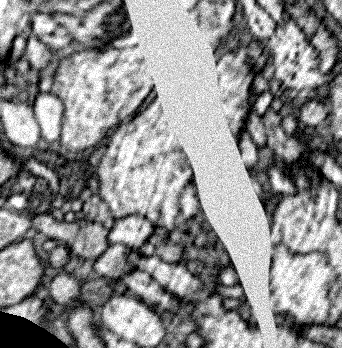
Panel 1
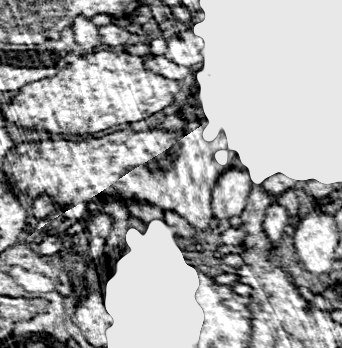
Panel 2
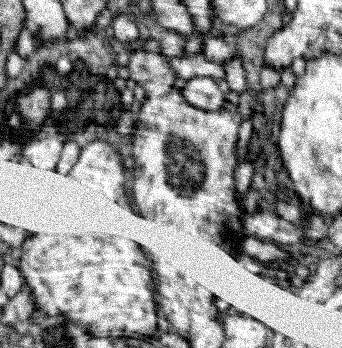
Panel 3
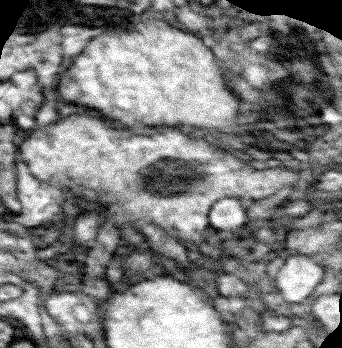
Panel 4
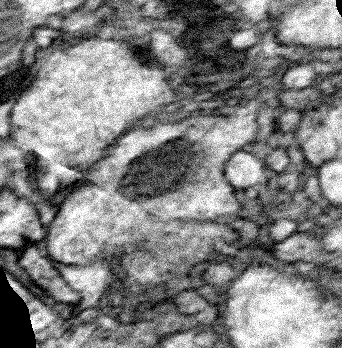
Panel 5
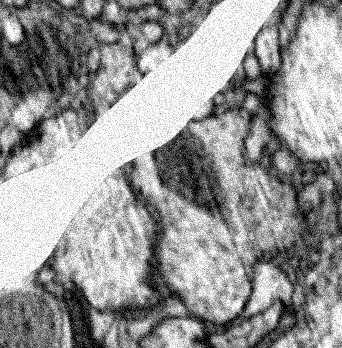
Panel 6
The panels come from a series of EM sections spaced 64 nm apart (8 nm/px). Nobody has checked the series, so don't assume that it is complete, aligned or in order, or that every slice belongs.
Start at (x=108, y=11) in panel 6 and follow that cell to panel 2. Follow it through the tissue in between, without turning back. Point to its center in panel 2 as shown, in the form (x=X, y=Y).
(x=276, y=184)

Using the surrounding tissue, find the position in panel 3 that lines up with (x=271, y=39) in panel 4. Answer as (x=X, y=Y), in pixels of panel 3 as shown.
(x=19, y=142)

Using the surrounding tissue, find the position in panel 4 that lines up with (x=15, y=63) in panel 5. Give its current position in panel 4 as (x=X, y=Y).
(x=126, y=2)

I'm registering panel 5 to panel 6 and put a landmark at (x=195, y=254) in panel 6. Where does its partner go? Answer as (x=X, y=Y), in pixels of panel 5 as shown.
(x=96, y=210)

